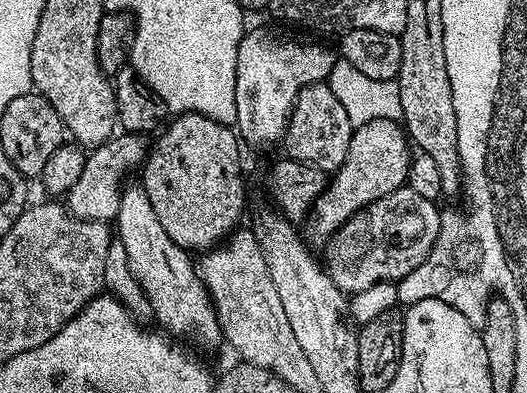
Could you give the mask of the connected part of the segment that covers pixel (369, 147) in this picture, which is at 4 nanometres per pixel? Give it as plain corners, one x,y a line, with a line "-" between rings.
379,118
356,126
351,134
345,163
335,171
307,215
306,234
320,243
324,242
357,211
402,188
407,181
412,156
409,138
396,120

